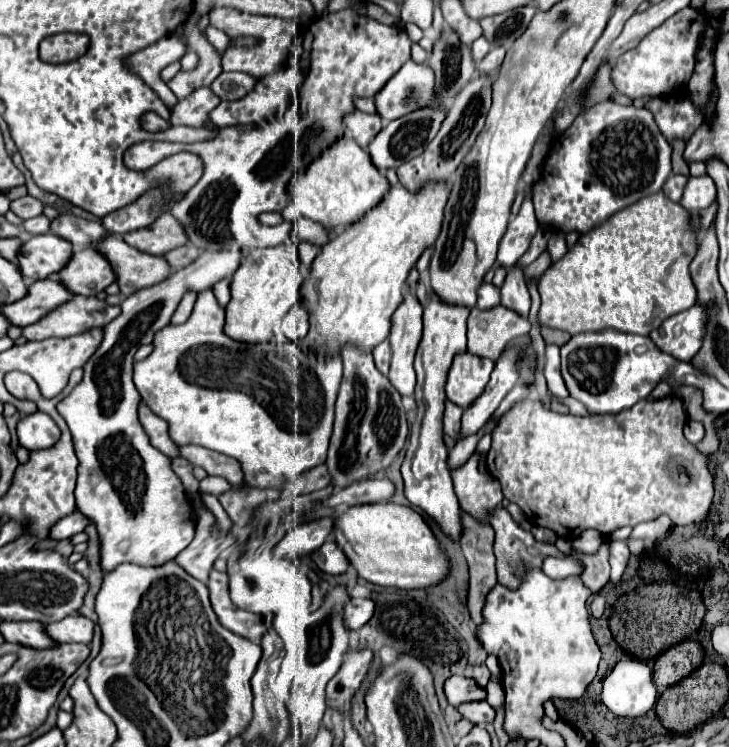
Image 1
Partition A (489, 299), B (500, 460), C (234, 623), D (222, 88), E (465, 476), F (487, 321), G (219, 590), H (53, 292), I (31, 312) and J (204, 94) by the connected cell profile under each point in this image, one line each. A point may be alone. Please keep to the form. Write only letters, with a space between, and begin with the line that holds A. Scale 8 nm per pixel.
A
B
C G
D
E
F
H I
J

